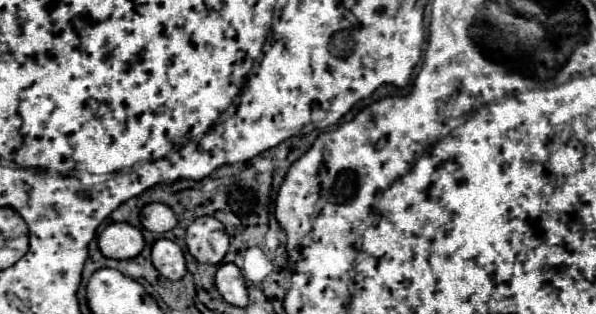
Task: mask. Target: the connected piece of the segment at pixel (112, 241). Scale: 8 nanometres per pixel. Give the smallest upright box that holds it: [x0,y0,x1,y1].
[99,222,145,260]

